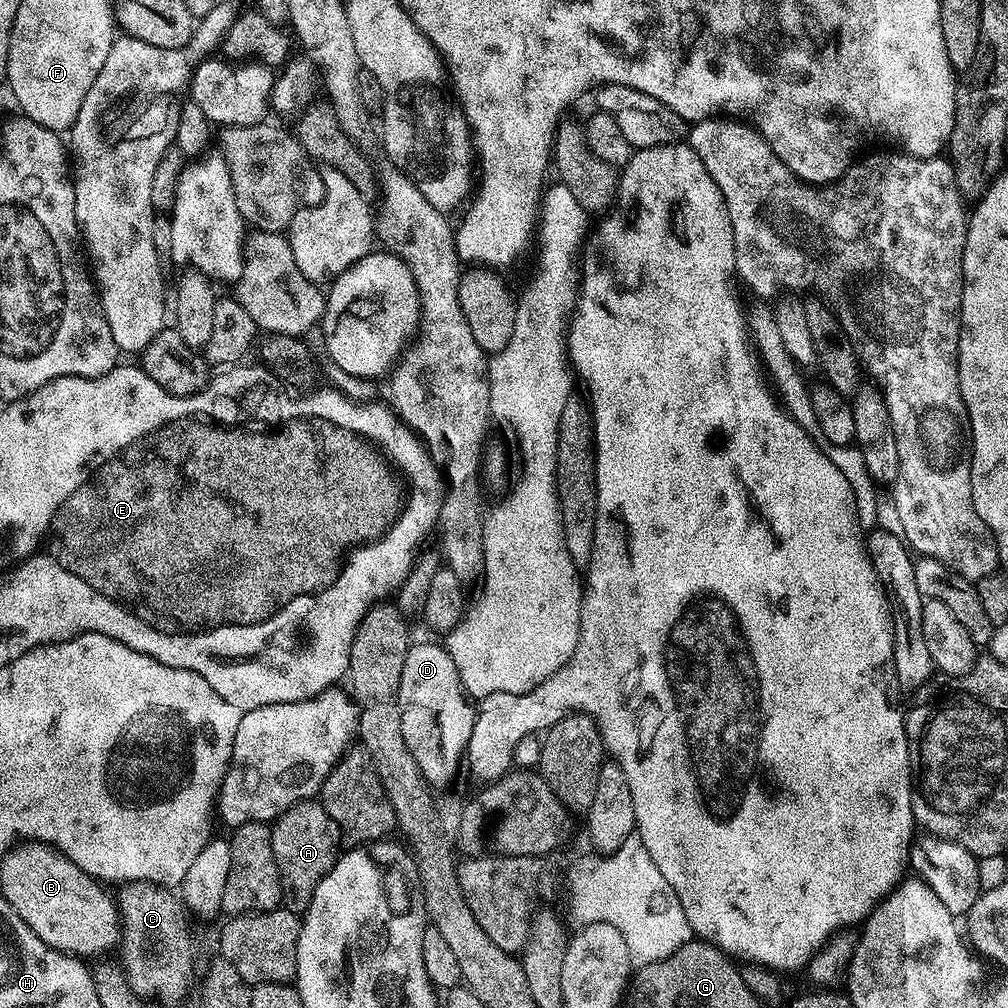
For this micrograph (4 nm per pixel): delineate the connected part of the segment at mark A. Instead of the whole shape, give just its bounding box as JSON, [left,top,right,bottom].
[271,798,340,914]

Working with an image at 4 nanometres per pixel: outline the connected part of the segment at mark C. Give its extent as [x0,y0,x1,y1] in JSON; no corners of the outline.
[119,883,194,998]

